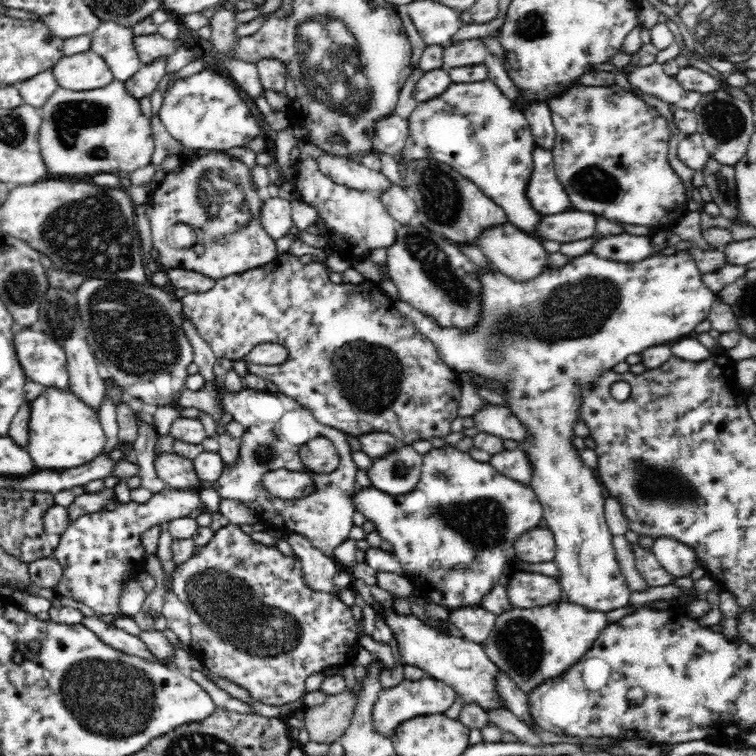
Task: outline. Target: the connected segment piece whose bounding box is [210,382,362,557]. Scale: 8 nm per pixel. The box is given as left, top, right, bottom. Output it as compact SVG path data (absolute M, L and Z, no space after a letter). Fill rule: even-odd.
M222 382L222 409L230 412L233 420L244 425L244 434L238 458L231 463L225 463L222 474L210 486L220 495L220 498L234 499L244 506L251 508L268 522L277 522L291 533L306 538L310 545L320 550L325 556L331 557L333 551L349 540L350 532L354 528L354 514L356 503L354 496L362 490L358 486L356 474L358 465L352 457L350 437L346 431L333 426L320 424L316 417L304 408L298 401L275 391L244 388L239 393L228 393ZM322 435L330 439L340 456L338 466L326 476L312 473L314 490L306 496L291 500L281 500L272 495L263 485L264 474L276 470L290 470L290 472L310 472L299 455L300 447L309 440Z

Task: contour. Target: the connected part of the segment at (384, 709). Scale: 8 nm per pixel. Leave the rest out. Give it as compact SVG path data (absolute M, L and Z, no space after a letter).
M426 676L424 679L402 680L390 690L382 690L374 704L374 725L376 731L390 737L401 722L420 715L440 714L456 702L457 692L445 682Z

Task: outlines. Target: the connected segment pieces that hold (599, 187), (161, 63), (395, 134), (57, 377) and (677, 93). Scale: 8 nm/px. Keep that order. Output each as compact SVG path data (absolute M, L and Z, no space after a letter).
M581 86L566 90L561 96L547 100L555 128L555 143L552 148L554 167L560 183L565 187L572 209L602 214L610 220L624 224L658 224L664 214L682 212L686 215L688 194L680 176L668 161L668 148L674 136L670 120L662 116L656 108L648 106L626 92L622 86Z
M160 56L156 60L152 60L152 62L143 63L138 72L125 83L130 93L139 100L143 96L150 96L167 74L168 62L169 57Z
M391 115L374 126L374 148L392 156L401 152L409 137L409 120Z
M24 327L16 329L14 345L28 381L72 392L66 351L58 341L45 332Z
M654 62L647 66L632 69L628 73L628 79L632 86L654 94L654 96L676 105L684 110L695 111L703 95L700 92L685 90L674 77L667 76L663 70L663 64Z

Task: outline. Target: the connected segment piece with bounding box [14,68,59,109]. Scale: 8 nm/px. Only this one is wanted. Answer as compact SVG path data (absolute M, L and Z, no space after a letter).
M48 68L33 78L18 82L14 86L20 91L25 104L32 104L35 108L41 109L52 93L59 88L59 83L53 70Z

